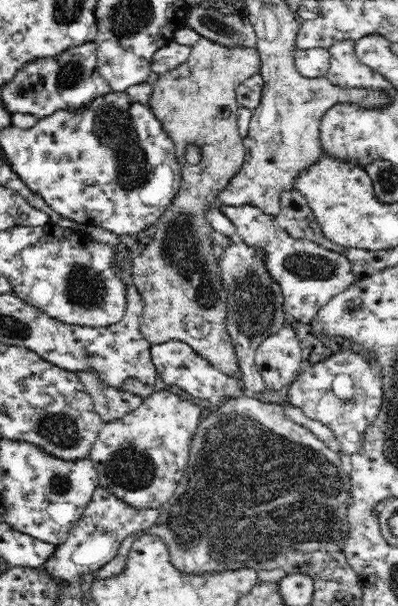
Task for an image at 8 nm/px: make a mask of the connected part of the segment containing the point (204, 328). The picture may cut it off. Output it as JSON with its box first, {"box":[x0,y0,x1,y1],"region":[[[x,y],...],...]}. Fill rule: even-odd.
{"box":[131,38,260,384],"region":[[[201,38],[192,46],[190,55],[184,63],[151,80],[152,93],[147,105],[160,119],[165,132],[175,143],[175,156],[180,164],[182,178],[179,192],[173,197],[161,218],[154,222],[155,233],[149,243],[145,245],[139,256],[131,260],[132,281],[144,302],[139,319],[140,331],[144,337],[152,345],[173,339],[187,342],[197,354],[206,358],[223,374],[237,380],[239,384],[243,384],[243,377],[241,377],[232,338],[226,330],[227,291],[223,286],[221,275],[217,273],[219,265],[211,249],[210,235],[213,233],[213,228],[205,218],[205,210],[211,206],[211,203],[218,202],[218,192],[225,190],[228,182],[235,179],[244,163],[244,139],[241,138],[238,130],[236,117],[236,110],[239,107],[236,101],[236,88],[247,78],[260,74],[260,66],[260,54],[256,47],[227,48]],[[187,144],[194,144],[202,150],[202,160],[199,164],[191,165],[186,161]]]}

